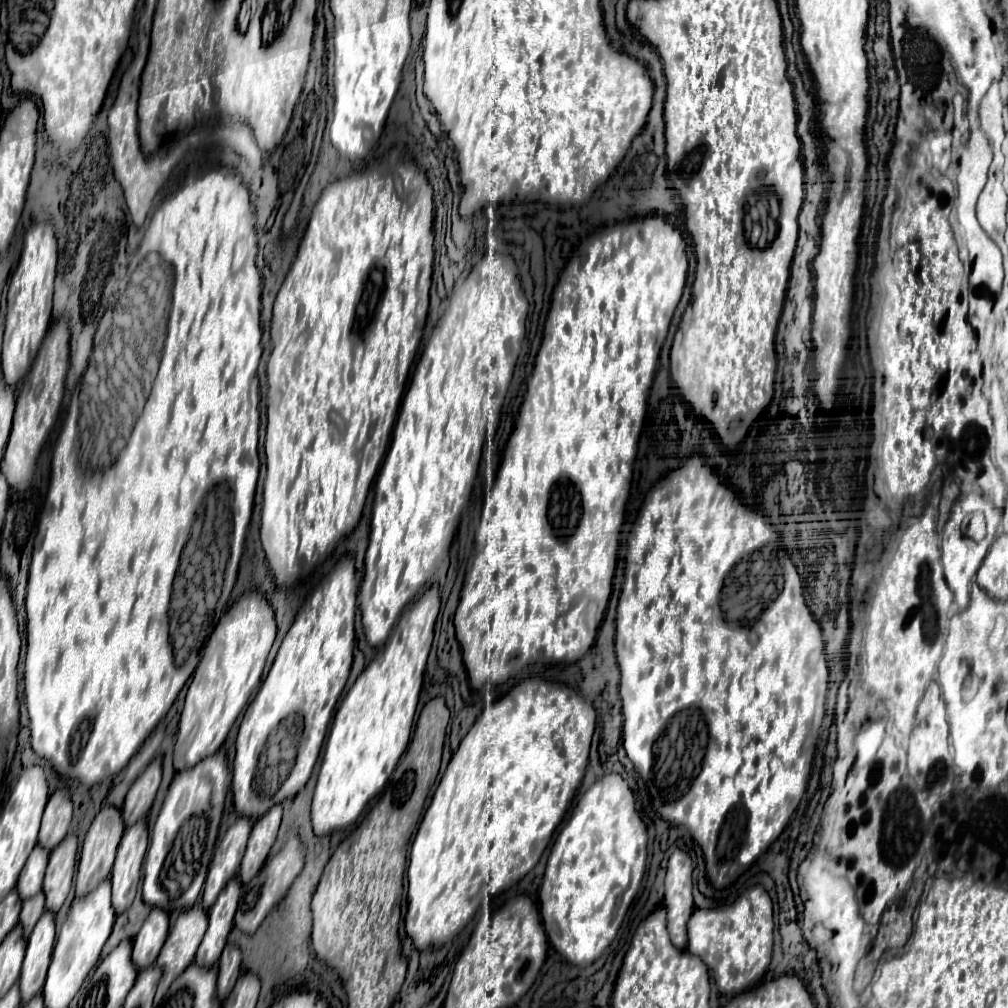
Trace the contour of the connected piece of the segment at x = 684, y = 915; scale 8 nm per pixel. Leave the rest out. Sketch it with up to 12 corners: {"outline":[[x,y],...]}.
{"outline":[[676,849],[666,871],[664,907],[676,949],[688,945],[694,911],[692,861]]}

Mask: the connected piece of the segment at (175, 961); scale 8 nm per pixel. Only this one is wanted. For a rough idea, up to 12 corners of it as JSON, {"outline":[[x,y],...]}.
{"outline":[[200,903],[178,917],[156,961],[158,995],[194,961],[208,915]]}

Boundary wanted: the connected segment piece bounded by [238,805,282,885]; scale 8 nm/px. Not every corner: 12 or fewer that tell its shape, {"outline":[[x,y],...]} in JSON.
{"outline":[[282,805],[260,817],[240,865],[246,885],[262,869],[278,837]]}

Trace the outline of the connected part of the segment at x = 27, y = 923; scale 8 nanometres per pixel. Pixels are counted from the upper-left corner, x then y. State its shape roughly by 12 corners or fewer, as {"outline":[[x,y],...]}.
{"outline":[[44,893],[24,901],[20,923],[30,939],[32,929],[44,913]]}

